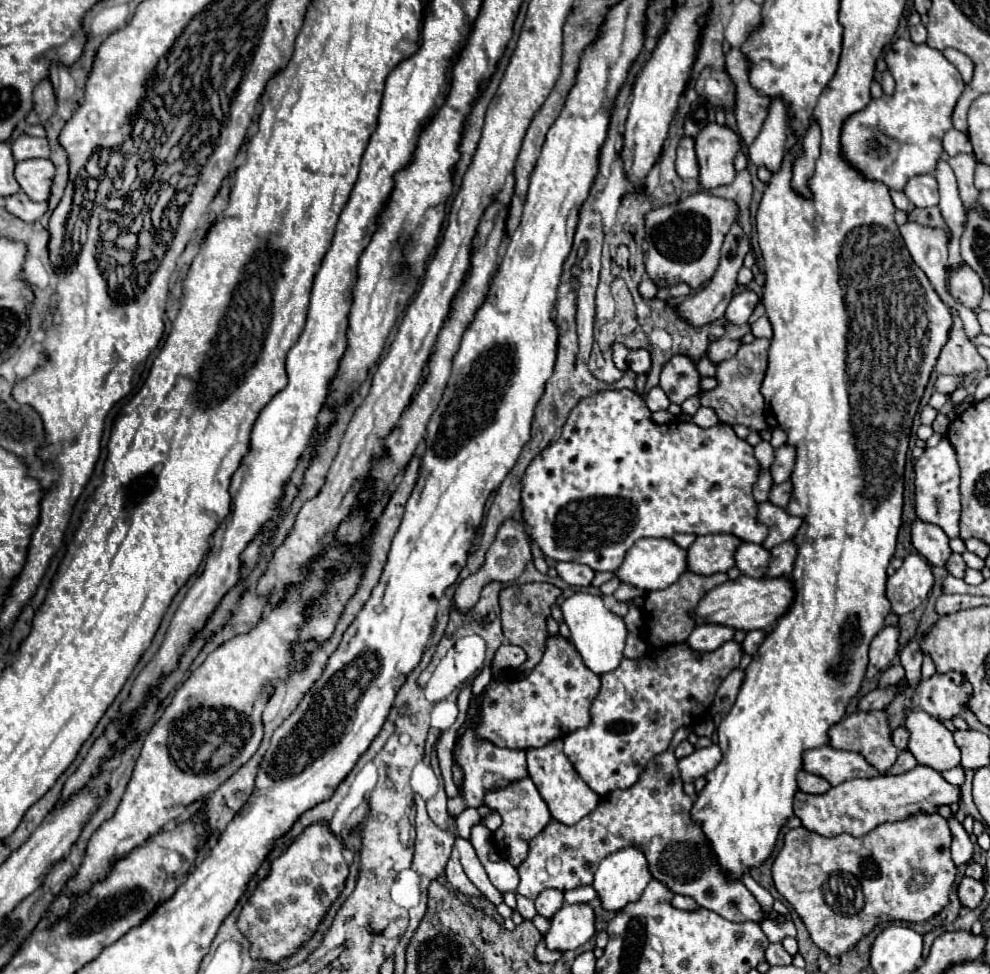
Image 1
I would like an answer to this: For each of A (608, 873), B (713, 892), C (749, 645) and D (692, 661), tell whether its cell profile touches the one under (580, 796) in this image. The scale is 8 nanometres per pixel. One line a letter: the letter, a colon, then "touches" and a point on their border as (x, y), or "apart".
A: apart
B: touches (580, 820)
C: apart
D: touches (577, 771)

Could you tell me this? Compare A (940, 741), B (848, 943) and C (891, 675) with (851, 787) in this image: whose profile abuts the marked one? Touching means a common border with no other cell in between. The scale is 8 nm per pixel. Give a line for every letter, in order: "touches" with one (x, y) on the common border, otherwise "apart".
A: touches (930, 766)
B: touches (870, 830)
C: apart

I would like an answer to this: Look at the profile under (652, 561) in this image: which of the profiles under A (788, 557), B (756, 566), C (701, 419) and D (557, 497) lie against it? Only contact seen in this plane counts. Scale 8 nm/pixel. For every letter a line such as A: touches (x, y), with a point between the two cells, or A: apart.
A: apart
B: apart
C: apart
D: touches (636, 542)

